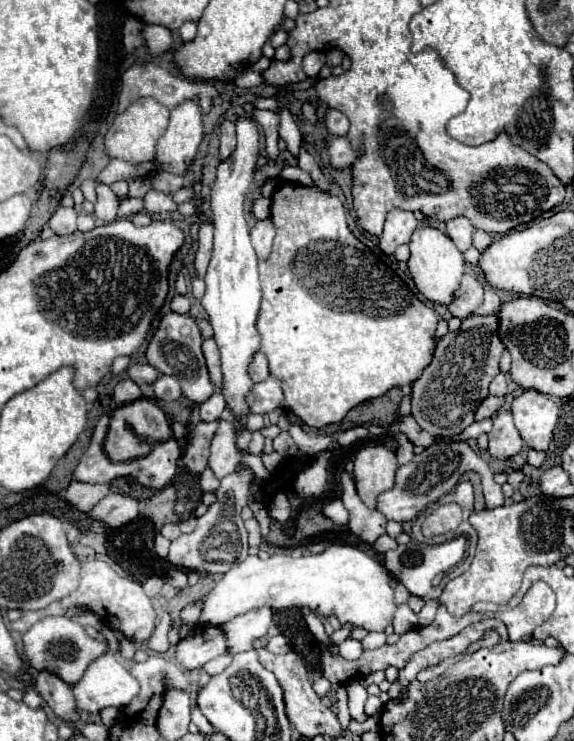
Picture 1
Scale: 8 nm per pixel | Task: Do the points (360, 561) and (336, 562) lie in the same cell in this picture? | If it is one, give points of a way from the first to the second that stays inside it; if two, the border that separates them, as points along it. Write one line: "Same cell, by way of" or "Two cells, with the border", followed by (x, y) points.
Same cell, by way of (354, 558)

